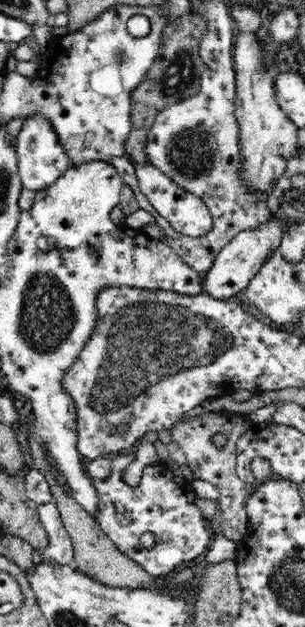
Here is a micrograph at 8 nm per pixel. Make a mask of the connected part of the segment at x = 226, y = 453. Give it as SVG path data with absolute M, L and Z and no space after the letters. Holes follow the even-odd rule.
M212 412L199 415L194 420L180 421L172 427L172 440L184 451L187 466L194 478L208 481L217 490L217 503L220 509L220 520L217 520L218 533L238 543L248 532L248 515L245 512L245 501L255 490L255 484L238 478L236 472L236 442L246 432L252 422L247 416L235 412ZM221 432L227 437L227 445L218 449L212 443L212 436Z

